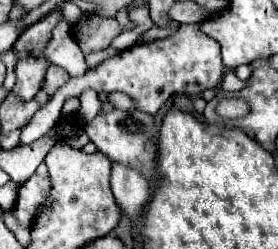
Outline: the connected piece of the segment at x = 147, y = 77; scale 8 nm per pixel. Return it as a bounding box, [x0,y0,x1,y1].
[18,23,224,145]

